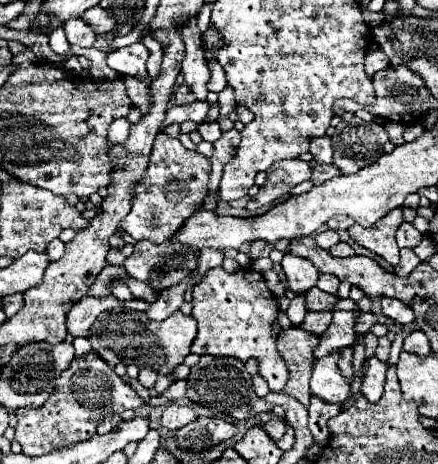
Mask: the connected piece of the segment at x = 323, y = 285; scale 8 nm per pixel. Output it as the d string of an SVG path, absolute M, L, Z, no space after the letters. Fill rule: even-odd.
M320 273L320 281L318 281L318 283L320 283L318 289L326 291L326 293L332 293L332 295L338 293L338 283L340 283L338 277L332 277L332 275L328 275L328 273Z

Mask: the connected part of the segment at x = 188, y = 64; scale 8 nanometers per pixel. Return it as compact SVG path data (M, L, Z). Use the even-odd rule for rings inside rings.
M196 17L184 25L184 45L186 45L186 57L182 61L182 77L188 89L196 95L198 101L204 101L208 95L206 83L210 79L210 69L202 53L202 41L196 29Z

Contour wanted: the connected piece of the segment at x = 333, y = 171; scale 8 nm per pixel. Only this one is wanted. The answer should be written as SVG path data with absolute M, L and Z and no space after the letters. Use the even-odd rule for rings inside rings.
M316 165L312 171L312 183L320 185L320 183L324 183L336 175L340 175L340 171L334 165Z

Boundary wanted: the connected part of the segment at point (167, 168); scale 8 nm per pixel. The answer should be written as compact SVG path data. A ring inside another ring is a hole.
M158 133L150 153L148 173L136 187L132 209L122 219L120 227L136 241L146 239L152 243L164 243L180 229L180 225L194 211L202 207L210 191L208 183L210 183L210 161L204 155L182 147L178 139Z

